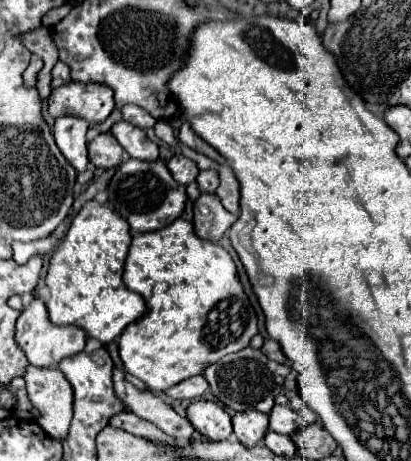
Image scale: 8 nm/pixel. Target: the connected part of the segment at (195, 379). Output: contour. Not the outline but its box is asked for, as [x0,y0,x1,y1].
[164,376,208,400]

